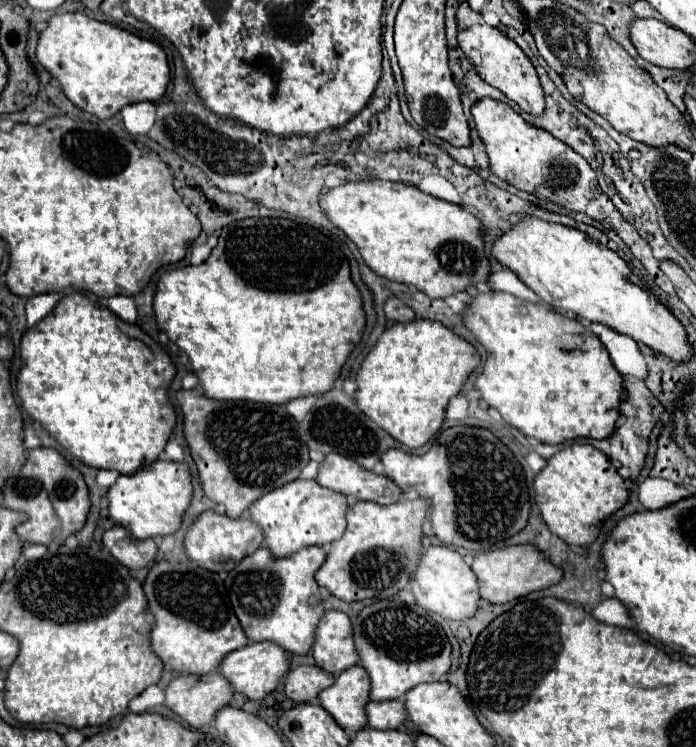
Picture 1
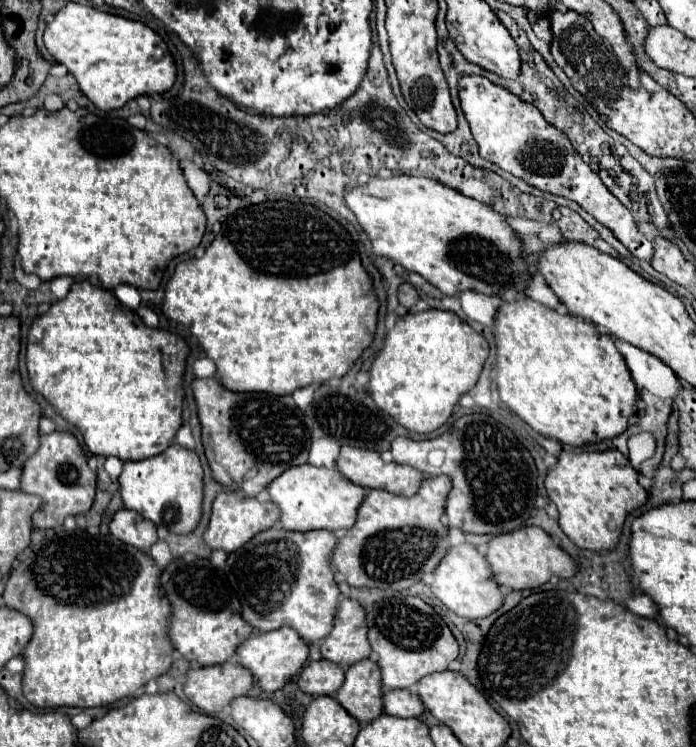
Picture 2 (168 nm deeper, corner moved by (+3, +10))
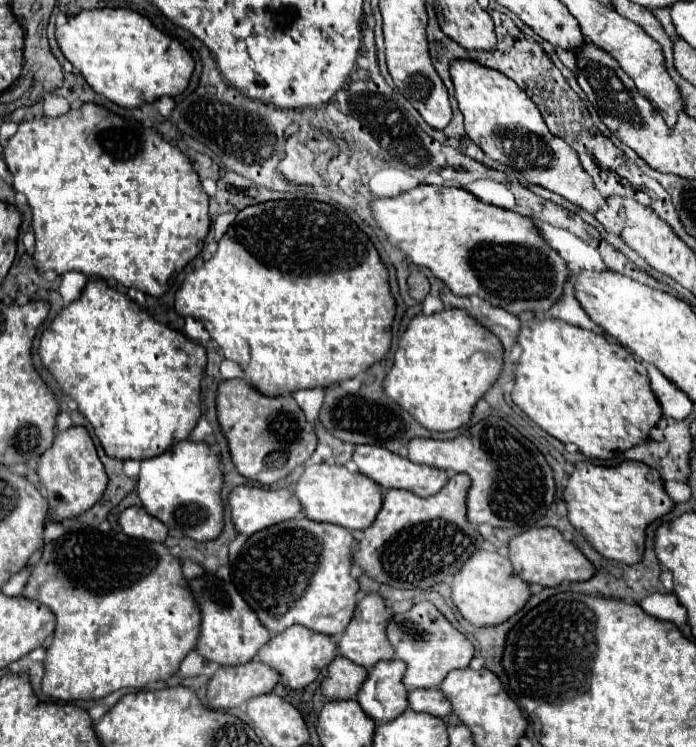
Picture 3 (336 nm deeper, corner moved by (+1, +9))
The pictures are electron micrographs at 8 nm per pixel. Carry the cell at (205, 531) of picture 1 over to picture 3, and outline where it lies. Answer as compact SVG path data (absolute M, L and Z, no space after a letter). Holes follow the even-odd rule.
M251 485L235 487L229 493L229 507L231 507L233 527L243 537L253 535L265 527L277 525L285 519L293 519L301 513L301 505L289 489L263 489L263 487L251 487Z

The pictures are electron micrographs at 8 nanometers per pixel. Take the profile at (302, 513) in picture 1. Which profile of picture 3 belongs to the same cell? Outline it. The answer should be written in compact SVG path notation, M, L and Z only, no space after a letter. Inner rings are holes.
M309 465L293 487L303 507L303 517L317 523L333 523L345 529L367 529L381 509L381 487L361 473L351 473L343 465Z

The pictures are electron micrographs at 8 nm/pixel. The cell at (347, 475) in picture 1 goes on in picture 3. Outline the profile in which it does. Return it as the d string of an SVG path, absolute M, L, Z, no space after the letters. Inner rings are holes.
M357 445L353 451L351 461L357 465L359 473L363 473L365 477L373 479L377 485L385 487L385 489L407 489L413 491L419 497L431 497L435 495L447 481L447 471L443 469L435 469L429 465L417 465L411 463L405 457L399 457L397 453L387 451L385 447L375 447L375 445Z

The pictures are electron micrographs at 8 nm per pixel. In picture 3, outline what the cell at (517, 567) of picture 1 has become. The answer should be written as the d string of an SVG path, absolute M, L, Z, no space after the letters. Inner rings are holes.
M531 527L529 531L513 537L509 541L509 561L513 563L517 577L521 577L529 585L537 583L541 587L557 587L565 581L589 581L595 573L585 555L573 543L565 541L553 527Z

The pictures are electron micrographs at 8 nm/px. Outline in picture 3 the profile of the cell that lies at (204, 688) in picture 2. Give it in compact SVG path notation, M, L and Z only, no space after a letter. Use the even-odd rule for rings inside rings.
M255 659L249 663L243 663L243 665L235 665L235 667L219 667L217 673L207 683L207 703L211 709L219 709L219 711L239 707L245 701L249 701L251 697L273 691L277 679L279 679L277 671L269 669L265 663L255 661Z

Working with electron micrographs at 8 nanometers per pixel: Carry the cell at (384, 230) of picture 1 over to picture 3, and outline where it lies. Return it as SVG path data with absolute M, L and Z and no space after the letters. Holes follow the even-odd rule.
M417 185L395 197L379 197L369 203L377 227L387 235L387 241L401 249L415 265L427 267L441 279L453 295L477 295L495 307L513 315L523 311L549 311L555 299L563 293L567 279L565 261L539 237L533 221L519 213L487 205L461 187Z

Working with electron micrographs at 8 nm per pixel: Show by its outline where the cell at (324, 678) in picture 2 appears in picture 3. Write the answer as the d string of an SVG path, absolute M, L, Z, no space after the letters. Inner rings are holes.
M335 657L327 665L327 675L321 681L321 693L327 699L353 699L365 677L367 669L345 657Z

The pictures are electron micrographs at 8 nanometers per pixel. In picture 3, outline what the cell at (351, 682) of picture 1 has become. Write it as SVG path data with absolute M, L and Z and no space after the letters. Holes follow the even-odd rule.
M397 659L379 661L369 669L357 693L357 703L373 721L391 721L407 709L407 689L401 683L403 673L405 663Z

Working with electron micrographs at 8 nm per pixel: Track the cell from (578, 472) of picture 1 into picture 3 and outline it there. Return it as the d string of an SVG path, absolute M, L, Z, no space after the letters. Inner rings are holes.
M589 461L577 463L575 471L567 477L563 501L571 525L585 537L585 541L605 559L615 559L627 565L637 563L643 555L645 527L675 505L663 491L659 473L639 461L621 461L613 467L593 465Z

